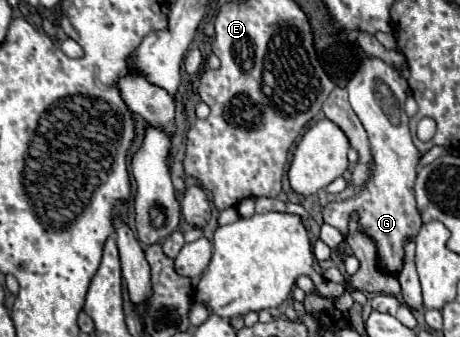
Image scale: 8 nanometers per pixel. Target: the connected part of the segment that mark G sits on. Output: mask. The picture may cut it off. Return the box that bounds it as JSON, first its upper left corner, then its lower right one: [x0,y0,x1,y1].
[324,57,422,273]

